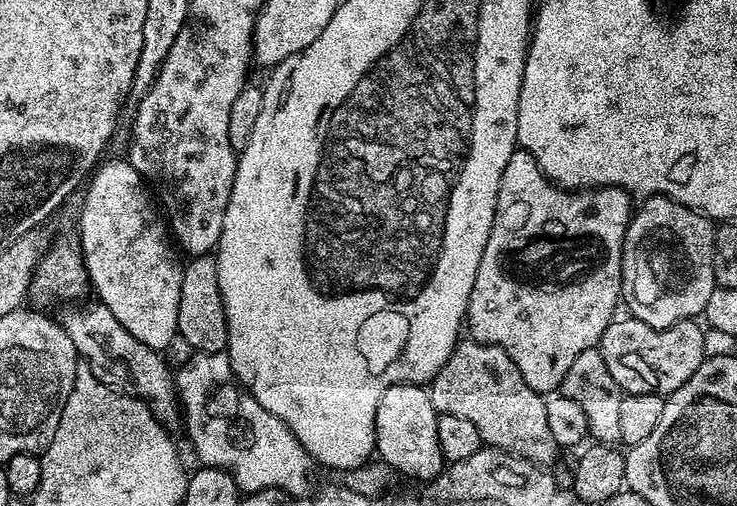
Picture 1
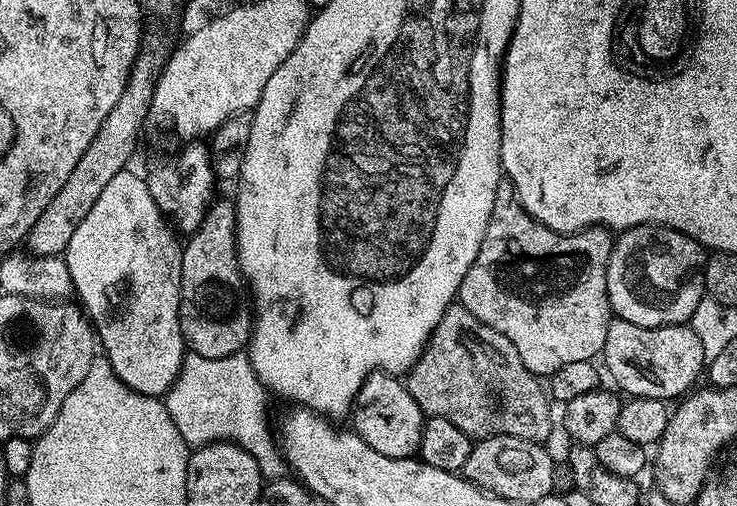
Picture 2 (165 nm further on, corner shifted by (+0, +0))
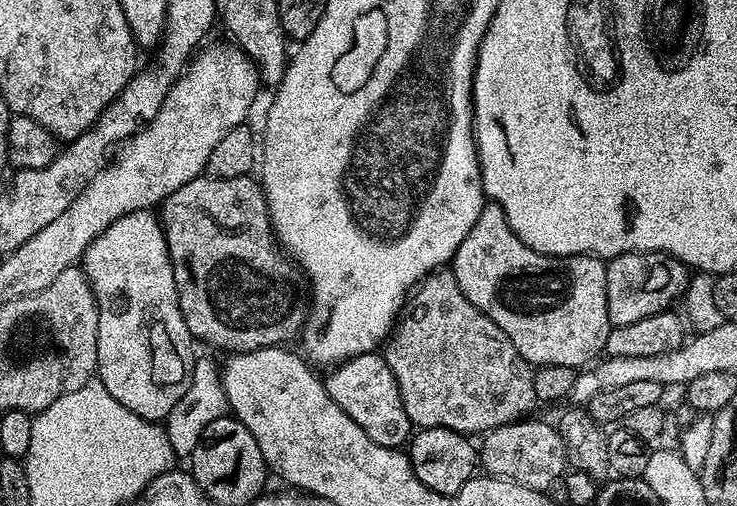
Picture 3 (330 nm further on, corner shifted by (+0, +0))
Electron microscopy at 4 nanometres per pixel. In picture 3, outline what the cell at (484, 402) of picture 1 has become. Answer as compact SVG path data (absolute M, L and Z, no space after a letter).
M437 270L432 272L416 285L411 295L407 297L406 303L391 333L383 345L382 355L398 382L398 390L402 394L402 406L406 406L406 414L410 417L413 425L417 429L449 428L455 432L463 432L465 434L473 434L472 432L487 434L493 428L497 428L503 424L514 424L518 420L525 419L531 413L528 411L534 406L537 407L538 404L536 395L534 394L533 365L529 364L526 358L522 358L522 354L518 354L514 342L510 342L510 338L506 338L506 334L489 316L479 312L468 301L466 294L462 294L462 290L458 286L458 282L454 278L451 270Z

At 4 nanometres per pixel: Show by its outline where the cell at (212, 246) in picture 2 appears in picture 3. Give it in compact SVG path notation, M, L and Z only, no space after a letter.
M207 174L199 176L164 199L158 208L158 219L172 259L182 318L193 338L235 354L284 346L289 343L287 340L301 335L308 319L310 285L303 271L278 247L259 179L251 175L229 180L217 180Z

